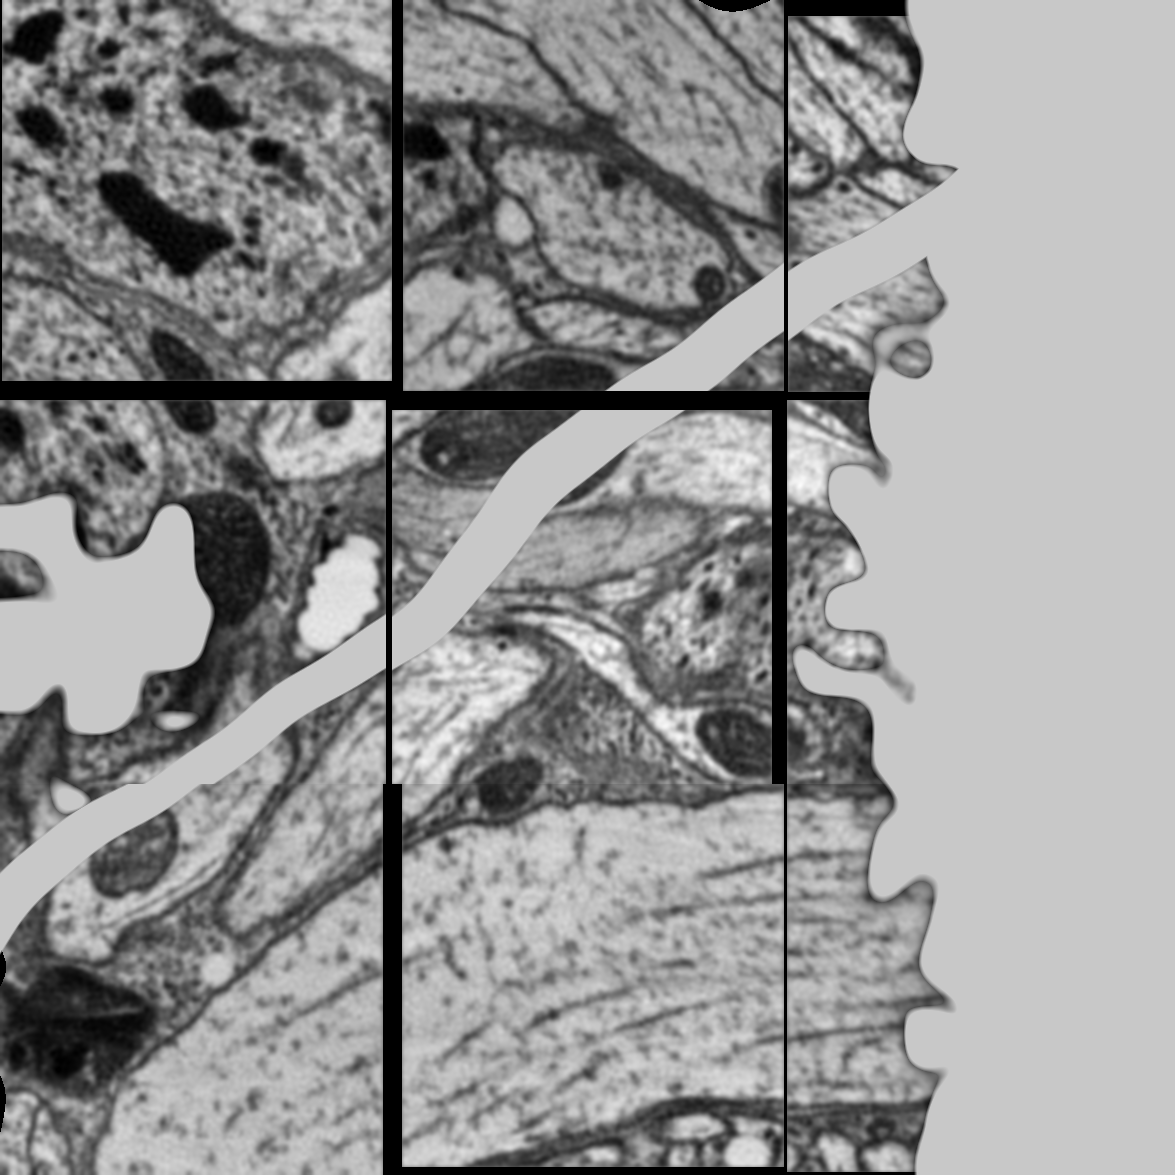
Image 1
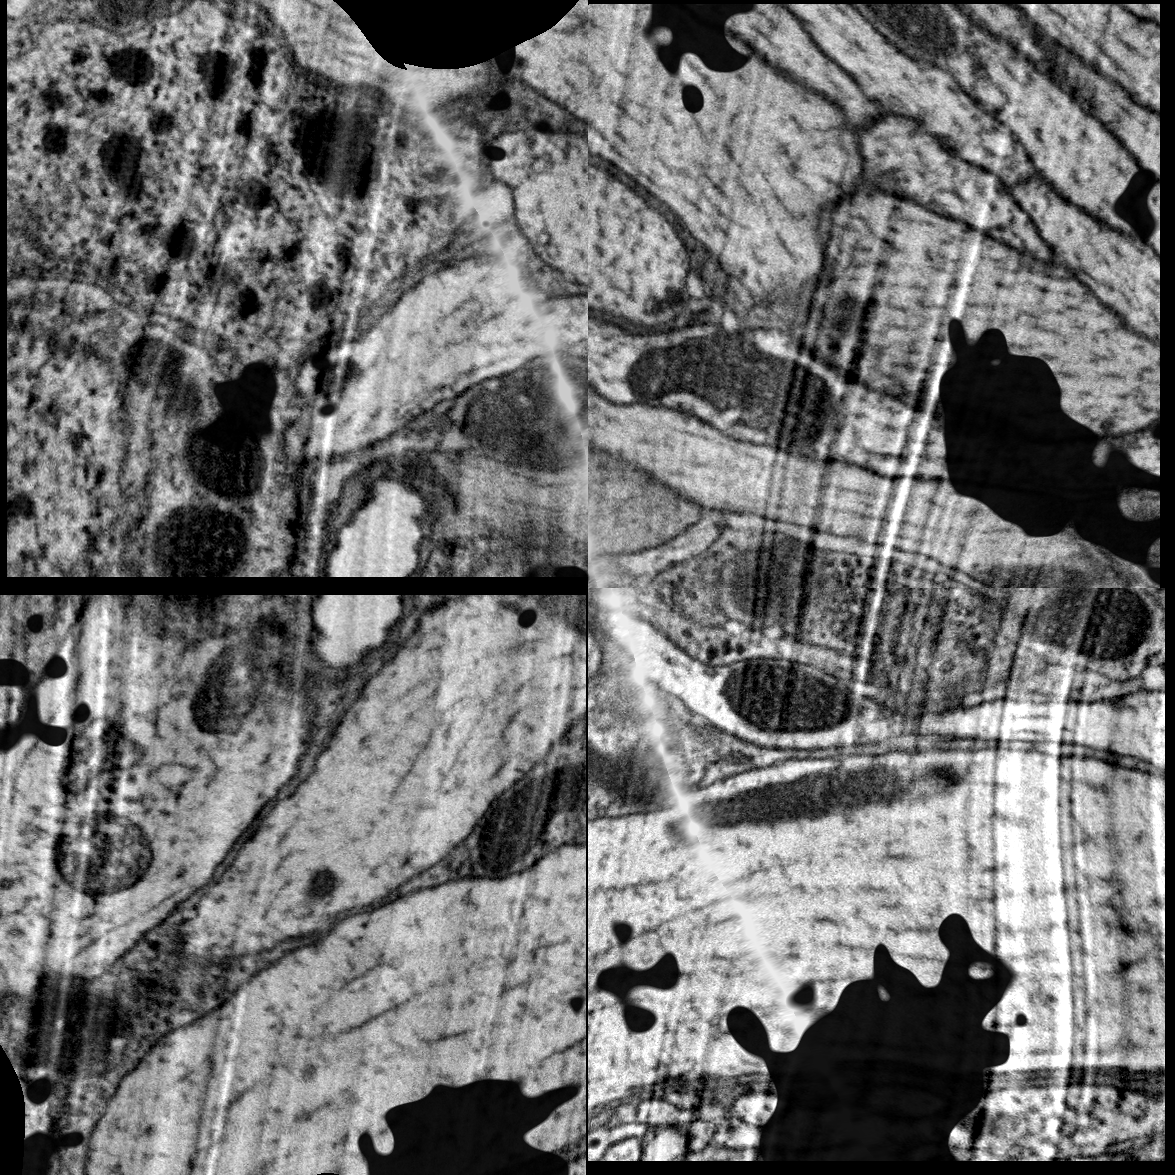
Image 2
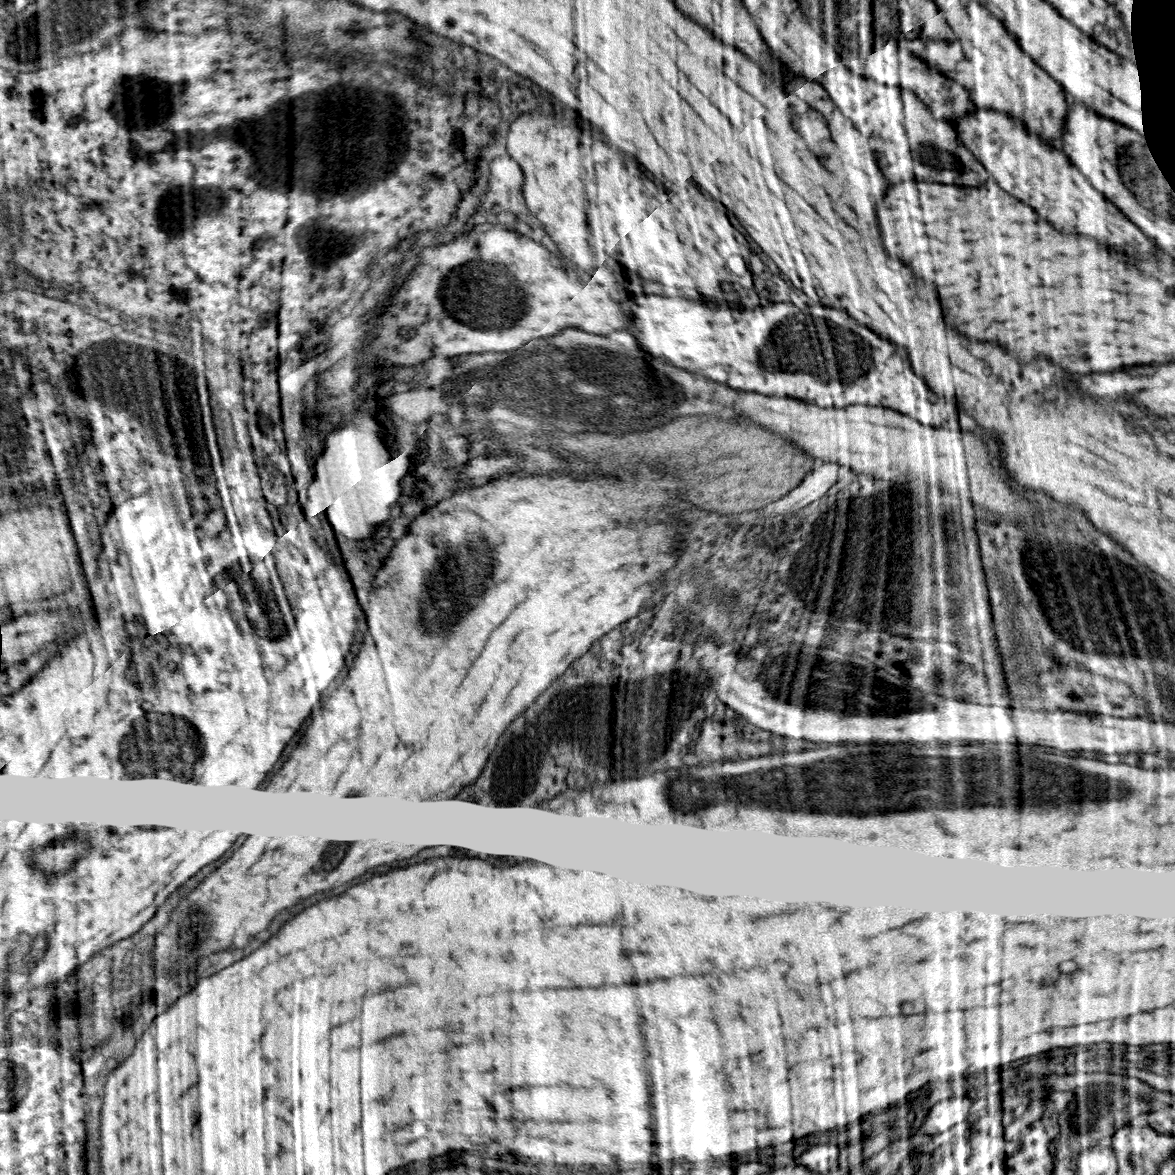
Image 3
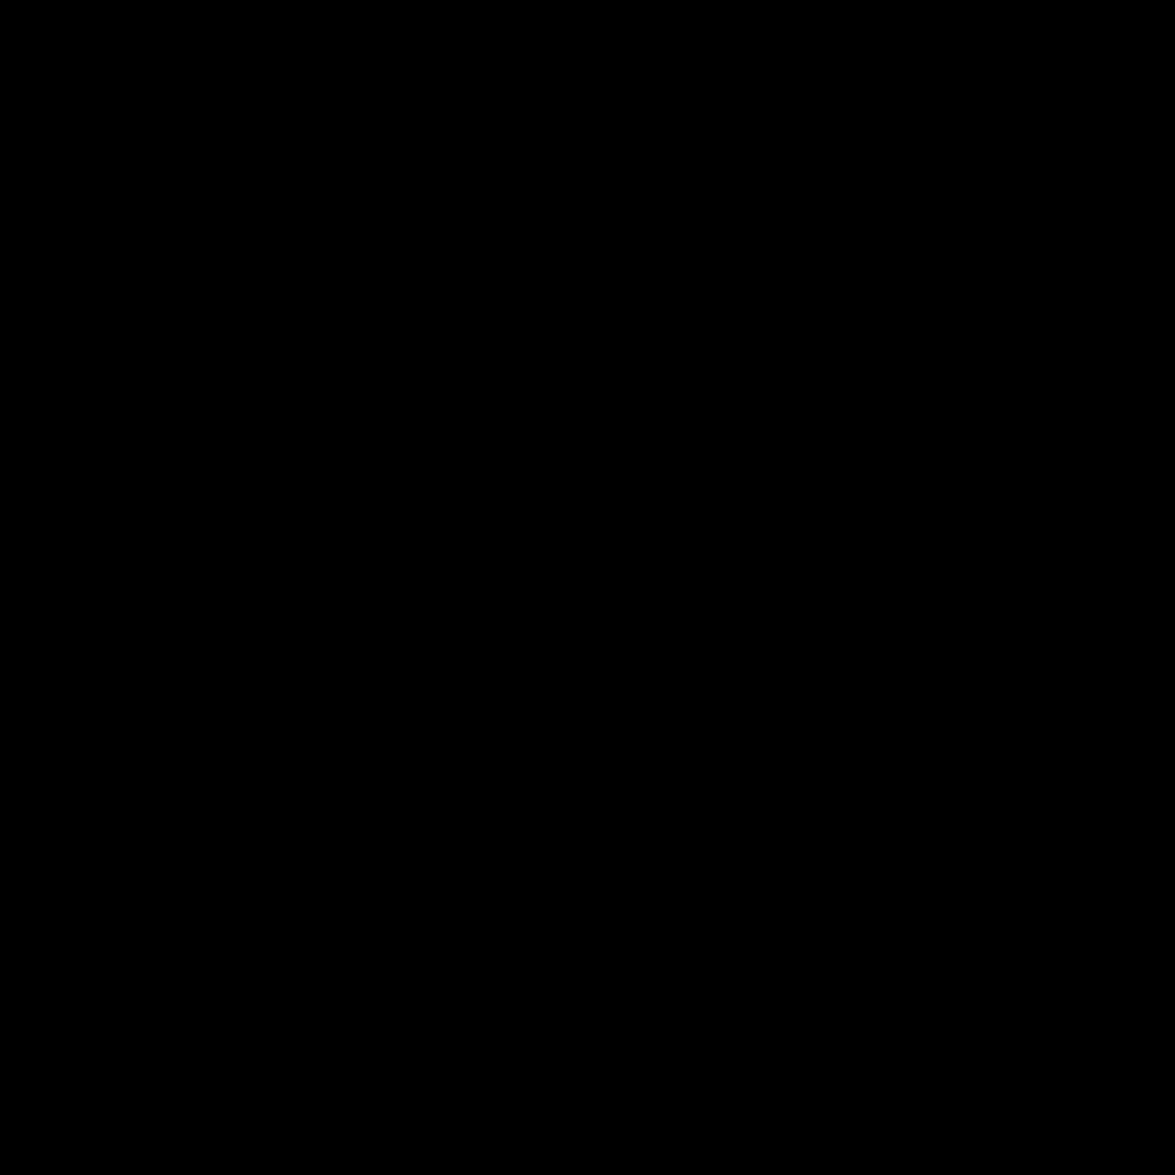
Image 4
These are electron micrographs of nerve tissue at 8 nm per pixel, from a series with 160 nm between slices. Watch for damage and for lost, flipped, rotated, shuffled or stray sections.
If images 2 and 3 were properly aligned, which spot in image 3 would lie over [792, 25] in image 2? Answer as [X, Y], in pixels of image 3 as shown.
[767, 47]

